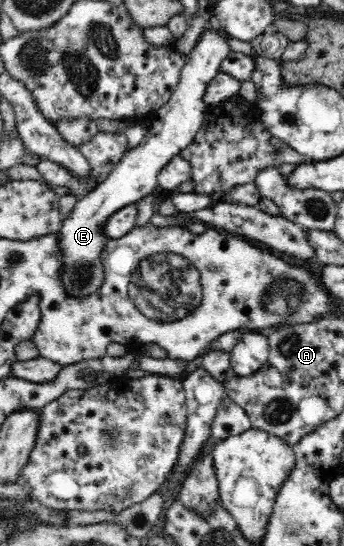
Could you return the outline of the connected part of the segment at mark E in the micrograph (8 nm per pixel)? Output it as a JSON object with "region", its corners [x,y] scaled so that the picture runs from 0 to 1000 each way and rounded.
{"region":[[[613,29],[613,46],[578,60],[544,112],[532,119],[517,158],[494,183],[451,203],[451,214],[413,258],[352,289],[299,332],[253,357],[221,366],[212,383],[180,403],[177,421],[166,427],[180,482],[174,515],[192,544],[238,549],[276,540],[305,518],[299,460],[317,436],[305,432],[311,405],[363,377],[395,374],[456,346],[456,324],[500,288],[538,273],[590,229],[599,205],[590,174],[602,156],[642,130],[651,106],[669,95],[669,77],[651,66],[654,49],[631,44]]]}

